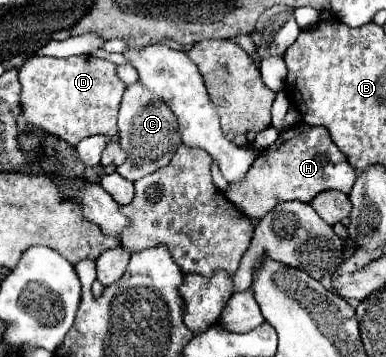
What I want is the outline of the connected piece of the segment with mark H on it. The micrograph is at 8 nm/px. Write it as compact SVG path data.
M298 122L286 134L280 134L274 146L262 150L246 178L238 184L230 184L224 196L248 218L264 218L276 204L288 200L312 202L312 198L324 190L340 190L348 194L356 182L356 170L348 164L346 156L332 142L330 134L322 126L308 126Z

